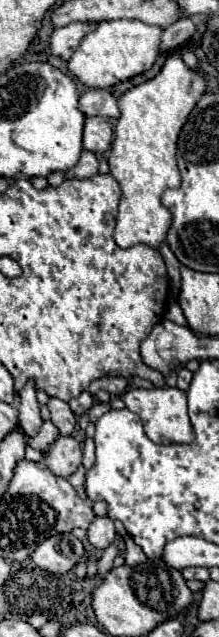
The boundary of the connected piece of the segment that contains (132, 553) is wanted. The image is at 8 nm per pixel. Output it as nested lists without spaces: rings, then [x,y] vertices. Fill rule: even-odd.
[[[125,536],[123,540],[127,544],[127,554],[125,554],[125,564],[127,566],[135,566],[135,564],[141,564],[143,560],[147,560],[145,554],[143,554],[143,550],[131,540],[131,536]]]

